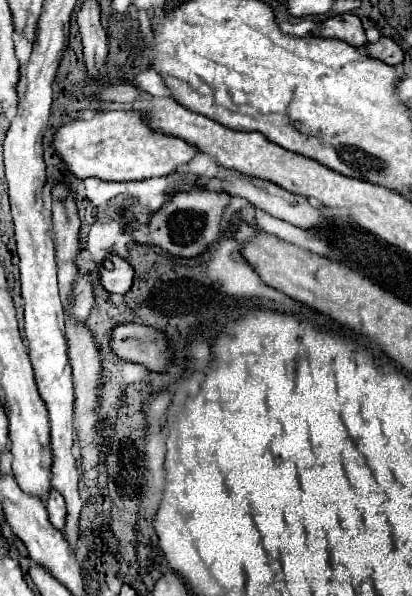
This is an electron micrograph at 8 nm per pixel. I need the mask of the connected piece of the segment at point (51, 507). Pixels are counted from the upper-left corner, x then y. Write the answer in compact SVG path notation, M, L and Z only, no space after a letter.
M50 490L50 496L46 500L46 508L48 508L48 516L50 516L50 522L54 524L54 528L64 528L64 518L66 518L66 504L64 504L64 498L56 492L56 490Z

